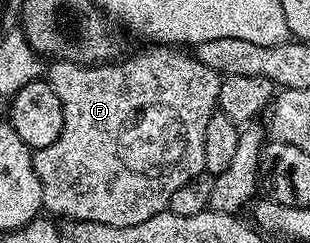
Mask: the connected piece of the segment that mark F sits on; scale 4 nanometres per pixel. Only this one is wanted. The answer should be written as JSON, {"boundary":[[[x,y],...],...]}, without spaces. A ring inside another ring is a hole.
{"boundary":[[[161,43],[157,49],[145,49],[134,57],[122,56],[108,63],[99,65],[76,65],[74,61],[54,60],[53,65],[48,66],[47,80],[49,86],[59,95],[59,103],[63,103],[63,131],[59,131],[59,139],[51,143],[51,147],[43,147],[36,150],[33,155],[35,175],[39,175],[39,183],[43,191],[42,206],[50,214],[58,218],[69,217],[73,221],[90,221],[91,223],[107,223],[107,227],[135,227],[135,223],[144,223],[151,219],[151,215],[159,215],[168,210],[171,203],[171,195],[187,183],[187,179],[195,179],[205,172],[203,163],[203,134],[207,131],[207,123],[211,123],[214,113],[218,112],[217,100],[219,99],[219,87],[223,80],[222,74],[211,71],[192,52],[181,47],[170,47]]]}

